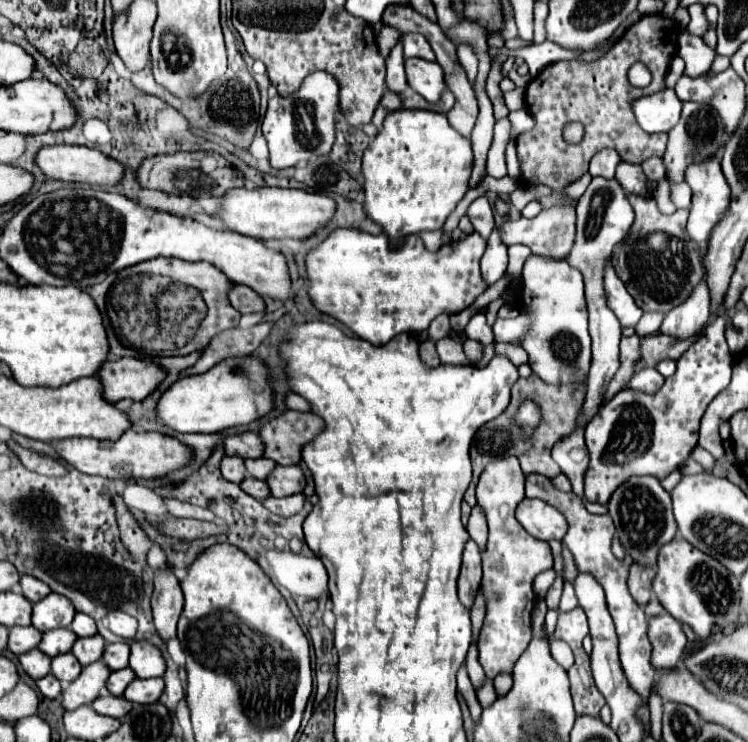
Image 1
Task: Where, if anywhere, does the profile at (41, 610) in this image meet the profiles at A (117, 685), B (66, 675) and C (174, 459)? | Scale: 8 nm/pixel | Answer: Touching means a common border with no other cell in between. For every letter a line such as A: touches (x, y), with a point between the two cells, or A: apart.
A: apart
B: apart
C: apart

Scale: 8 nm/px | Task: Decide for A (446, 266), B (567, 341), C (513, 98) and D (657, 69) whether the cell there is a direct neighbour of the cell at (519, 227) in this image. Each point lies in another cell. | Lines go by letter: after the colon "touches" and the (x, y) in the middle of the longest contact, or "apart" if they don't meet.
A: apart
B: touches (548, 256)
C: apart
D: touches (560, 205)

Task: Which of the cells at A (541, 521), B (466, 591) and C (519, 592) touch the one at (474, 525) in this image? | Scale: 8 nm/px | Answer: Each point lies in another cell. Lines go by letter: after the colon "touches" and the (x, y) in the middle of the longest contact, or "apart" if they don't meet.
A: apart
B: touches (476, 544)
C: touches (484, 514)

